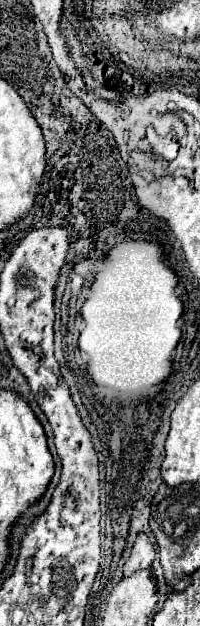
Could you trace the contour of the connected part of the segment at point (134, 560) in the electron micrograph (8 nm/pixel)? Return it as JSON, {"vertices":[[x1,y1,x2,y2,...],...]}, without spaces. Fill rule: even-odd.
{"vertices":[[139,533,133,547,131,547,131,555,123,565,123,573,135,573,137,569,149,569,153,559,155,559,153,545,149,543,145,533]]}

